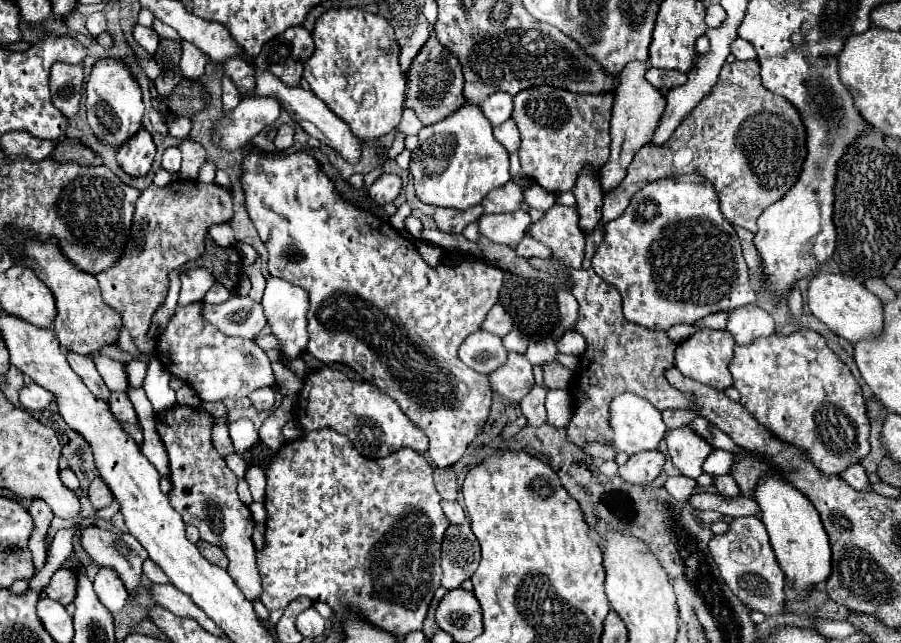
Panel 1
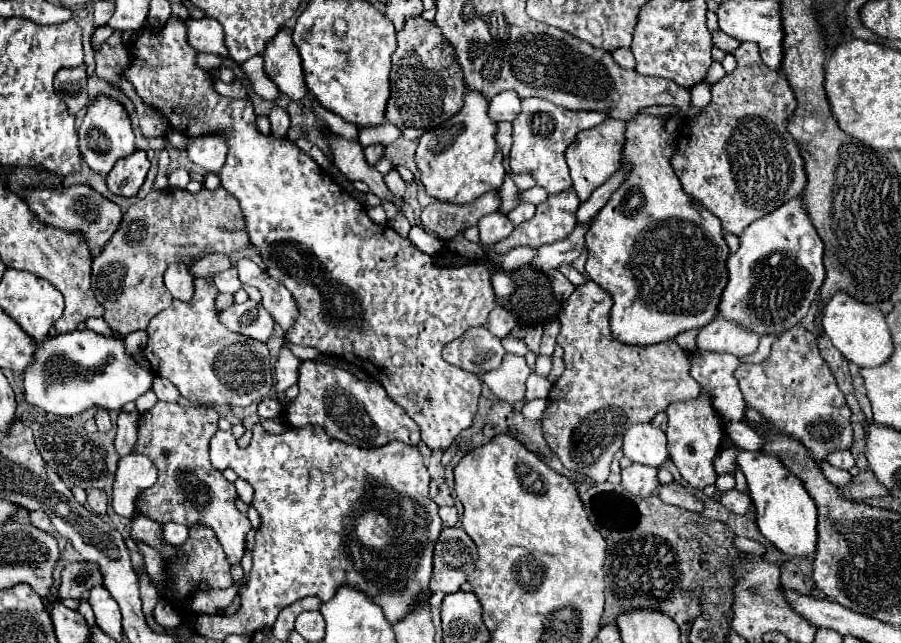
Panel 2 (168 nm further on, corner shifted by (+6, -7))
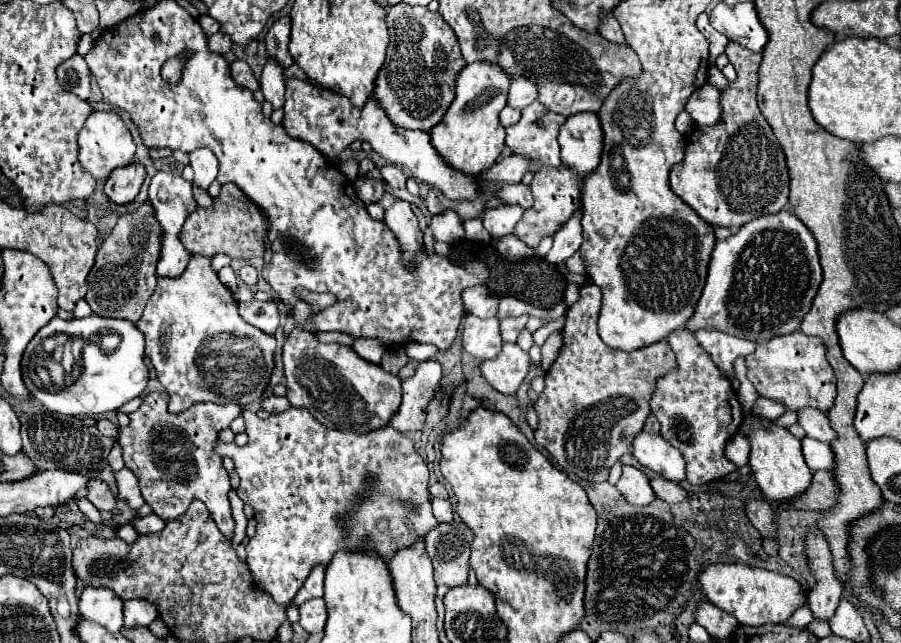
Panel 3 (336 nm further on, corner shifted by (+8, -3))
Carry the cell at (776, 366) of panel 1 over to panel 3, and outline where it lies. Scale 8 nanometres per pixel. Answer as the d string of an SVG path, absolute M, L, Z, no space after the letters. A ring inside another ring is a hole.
M802 331L774 337L766 345L758 345L756 351L746 357L746 365L748 379L756 387L758 395L782 403L786 411L798 413L806 407L814 407L828 413L830 405L834 403L836 379L820 337L812 337Z

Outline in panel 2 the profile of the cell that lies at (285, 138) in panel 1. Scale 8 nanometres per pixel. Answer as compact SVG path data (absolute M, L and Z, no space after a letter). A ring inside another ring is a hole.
M276 105L276 107L270 111L268 117L270 117L270 123L272 123L272 135L284 137L286 131L288 131L288 125L290 125L290 117L288 117L286 109L282 109L282 107Z

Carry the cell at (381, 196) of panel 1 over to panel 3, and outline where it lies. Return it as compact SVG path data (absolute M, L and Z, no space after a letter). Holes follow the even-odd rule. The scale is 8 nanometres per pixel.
M384 165L384 167L380 167L380 173L382 173L382 179L392 187L404 187L406 185L406 171L402 171L396 165Z

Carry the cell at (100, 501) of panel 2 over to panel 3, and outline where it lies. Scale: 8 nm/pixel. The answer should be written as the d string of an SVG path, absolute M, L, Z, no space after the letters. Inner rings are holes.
M90 481L90 483L86 485L86 489L88 489L86 499L88 499L98 511L108 513L108 511L114 509L116 499L114 499L112 491L108 489L108 485L104 485L102 481Z

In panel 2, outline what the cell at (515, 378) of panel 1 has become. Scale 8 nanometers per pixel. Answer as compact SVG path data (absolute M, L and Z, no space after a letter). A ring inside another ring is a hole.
M506 353L502 365L484 375L484 383L498 399L506 403L518 403L524 399L526 379L530 373L532 369L526 365L524 357Z

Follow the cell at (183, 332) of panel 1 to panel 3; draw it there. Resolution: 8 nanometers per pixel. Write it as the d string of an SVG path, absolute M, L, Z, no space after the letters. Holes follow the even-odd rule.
M192 255L188 267L178 279L160 277L156 291L152 293L142 319L136 327L146 337L146 355L150 357L158 381L166 387L170 395L168 411L182 413L194 403L238 403L248 405L262 397L264 389L270 383L270 373L274 369L274 349L276 341L272 335L262 333L260 329L248 325L238 315L238 303L234 301L230 289L226 289L216 273L210 267L210 259Z

